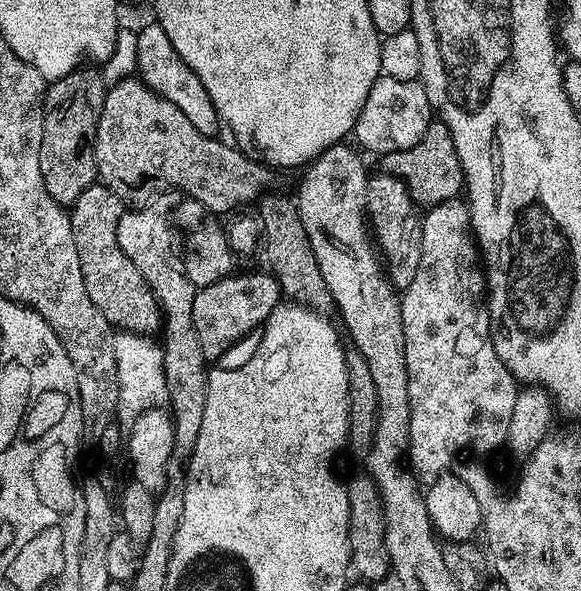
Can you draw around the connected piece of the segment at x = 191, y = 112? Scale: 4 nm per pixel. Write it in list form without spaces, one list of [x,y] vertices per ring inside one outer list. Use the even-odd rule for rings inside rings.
[[[148,21],[143,28],[138,28],[136,37],[136,68],[138,78],[149,88],[157,92],[165,101],[173,101],[181,113],[200,133],[218,136],[221,131],[219,114],[213,109],[213,101],[209,101],[209,93],[205,93],[205,85],[201,85],[201,77],[181,61],[177,49],[173,49],[173,41],[169,41],[165,29],[154,21]]]

